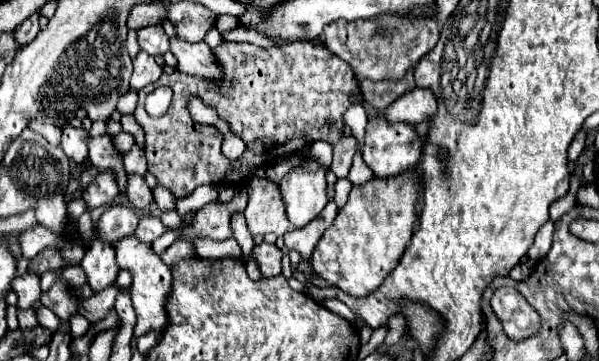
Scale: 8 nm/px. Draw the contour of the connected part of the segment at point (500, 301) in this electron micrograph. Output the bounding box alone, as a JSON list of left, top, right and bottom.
[491,287,539,341]

